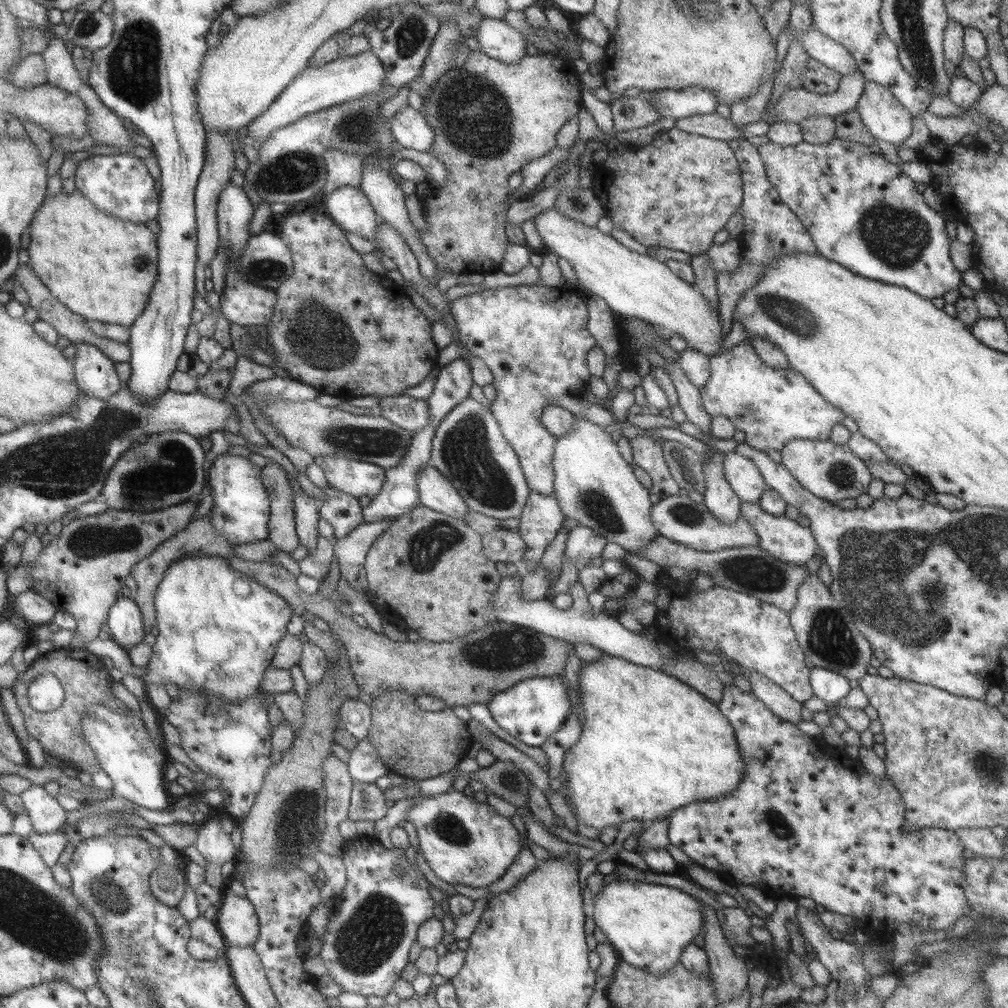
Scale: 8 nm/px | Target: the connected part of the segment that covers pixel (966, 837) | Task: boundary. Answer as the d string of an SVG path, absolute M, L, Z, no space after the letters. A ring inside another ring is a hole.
M972 827L954 830L964 848L972 850L977 856L987 858L1005 858L1004 840L998 840L990 828Z

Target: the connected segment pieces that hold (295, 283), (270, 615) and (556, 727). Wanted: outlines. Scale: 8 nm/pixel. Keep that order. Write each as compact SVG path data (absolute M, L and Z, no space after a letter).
M310 212L292 214L284 220L284 224L280 228L280 237L288 243L295 269L294 274L275 289L277 292L275 315L272 317L270 324L266 324L266 327L269 336L268 343L272 346L272 349L274 347L277 356L274 359L279 358L280 361L277 361L277 365L280 368L287 369L288 374L290 374L289 378L319 389L319 394L331 394L350 399L366 395L381 397L400 395L407 387L420 384L432 372L432 369L437 366L437 357L440 351L440 348L436 346L434 339L432 339L432 321L425 317L422 311L414 307L414 303L406 294L404 286L400 286L387 276L372 272L364 266L362 256L355 252L348 243L346 231L333 218L330 218L328 214L322 216L322 214L310 214Z
M189 554L175 560L158 583L154 595L158 636L147 664L144 684L176 684L181 690L205 692L228 702L244 702L249 696L262 692L260 682L274 658L278 643L288 633L288 623L296 610L257 580L232 568L226 557L212 554Z
M559 675L524 679L496 693L487 705L493 719L506 733L530 746L542 746L566 724L572 714L570 696Z

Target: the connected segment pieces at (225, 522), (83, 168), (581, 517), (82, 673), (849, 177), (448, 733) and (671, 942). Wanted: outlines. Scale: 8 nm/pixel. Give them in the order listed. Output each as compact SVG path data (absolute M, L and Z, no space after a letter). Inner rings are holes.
M225 453L218 455L208 472L207 484L214 497L211 510L214 531L234 545L255 544L268 539L270 500L262 482L261 469L250 458Z
M128 153L118 155L91 155L78 162L75 171L76 190L108 216L128 222L148 223L157 218L161 198L156 192L156 182L150 175L143 159Z
M575 416L575 423L569 433L557 437L552 454L552 469L554 469L554 496L566 518L577 520L581 526L588 527L607 542L615 542L626 548L632 554L639 554L654 536L660 536L652 523L650 490L646 489L633 472L634 465L628 464L618 451L617 442L606 432L606 427L582 417Z
M71 646L54 648L44 654L40 654L32 664L27 665L26 672L17 678L12 690L17 705L25 718L25 726L28 735L40 743L43 750L49 750L54 756L63 760L63 766L75 764L82 773L93 772L99 768L96 753L84 738L83 720L87 708L92 704L101 704L112 712L127 713L126 704L118 699L112 691L112 679L110 671L102 663L101 657L90 653L87 648L75 649ZM49 672L61 682L65 692L65 699L60 708L52 712L38 712L30 706L28 686L36 680L40 674Z
M839 136L834 137L834 140L826 144L810 144L803 140L797 145L779 146L778 144L768 141L757 149L764 161L770 182L778 189L781 201L787 204L793 210L793 213L803 222L806 230L808 230L810 236L813 238L819 255L824 256L824 258L832 262L837 262L845 266L858 276L885 282L886 284L901 286L927 299L936 298L938 296L943 297L944 294L950 290L959 290L959 284L960 281L962 281L962 272L954 266L952 258L950 257L952 240L946 233L946 220L942 217L942 213L932 209L924 201L922 193L918 192L918 189L916 189L914 180L910 179L910 177L902 171L900 166L884 159L882 153L876 154L865 144L852 142L851 140L840 138Z
M403 690L374 697L372 724L367 736L390 772L424 780L452 771L468 754L474 740L468 724L458 718L453 709L422 710L415 703L416 696Z
M614 880L595 896L593 917L619 954L619 959L650 975L664 975L681 961L681 954L699 934L705 923L703 904L691 894L649 882Z

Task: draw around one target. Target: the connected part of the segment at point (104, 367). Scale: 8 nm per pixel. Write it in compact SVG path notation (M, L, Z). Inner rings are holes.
M91 344L77 345L74 360L74 374L76 382L83 394L108 400L126 382L120 381L114 368L115 362L110 360L97 346Z

